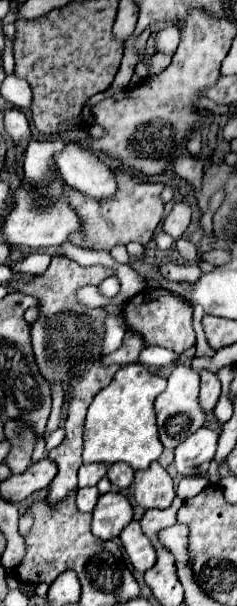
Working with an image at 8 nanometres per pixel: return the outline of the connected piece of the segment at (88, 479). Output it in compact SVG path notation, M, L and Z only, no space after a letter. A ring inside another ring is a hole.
M83 464L77 474L79 488L95 486L105 474L107 474L107 464Z

